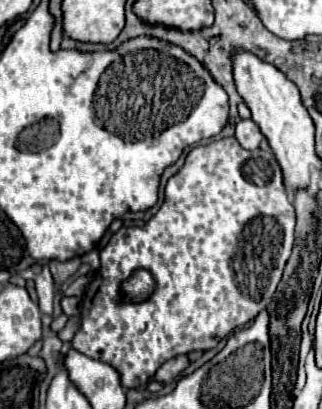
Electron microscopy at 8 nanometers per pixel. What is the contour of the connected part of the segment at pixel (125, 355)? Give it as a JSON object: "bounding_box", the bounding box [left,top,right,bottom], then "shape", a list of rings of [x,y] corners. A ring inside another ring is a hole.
{"bounding_box":[72,137,294,389],"shape":[[[236,137],[194,147],[186,155],[184,165],[168,179],[160,211],[144,227],[122,227],[100,251],[100,271],[80,303],[82,323],[72,339],[72,347],[118,369],[126,389],[146,385],[158,367],[176,355],[216,347],[230,331],[254,321],[272,301],[292,253],[294,225],[292,199],[282,183],[282,169],[270,151],[248,151],[240,147]],[[254,219],[260,219],[260,223],[252,223],[252,229],[246,231]],[[136,269],[146,269],[154,275],[156,291],[142,303],[122,303],[120,285]]]}

